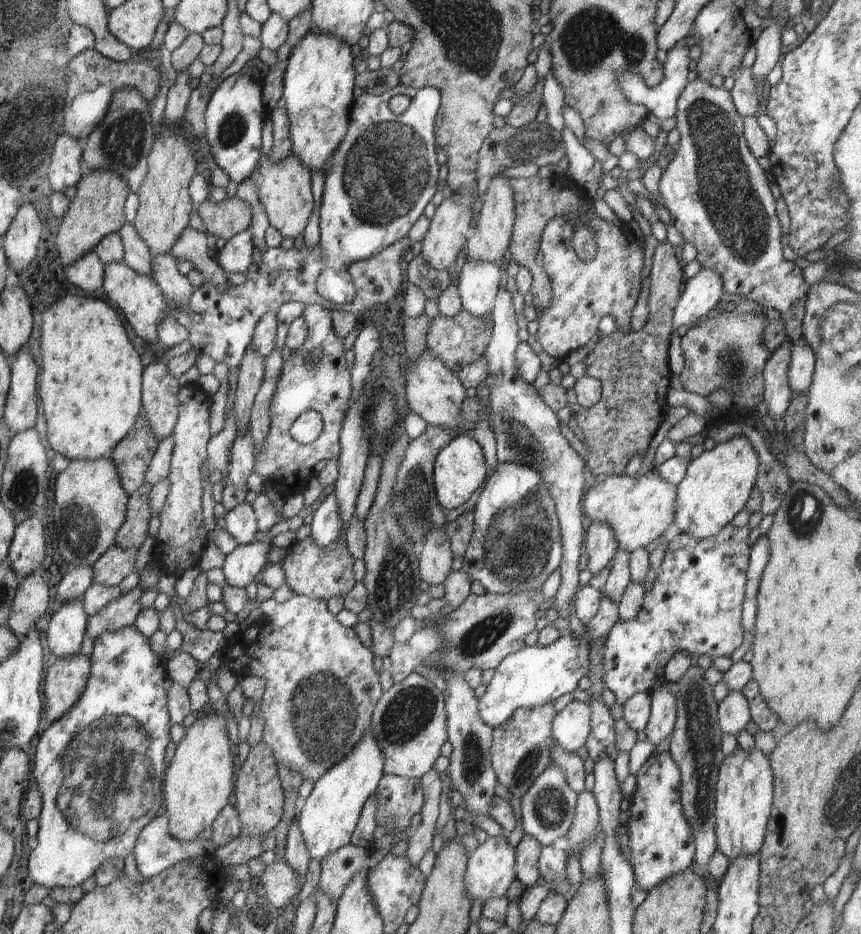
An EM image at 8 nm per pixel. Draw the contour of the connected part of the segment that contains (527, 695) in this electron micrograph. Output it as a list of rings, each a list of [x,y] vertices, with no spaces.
[[[570,630],[563,632],[561,638],[558,638],[554,644],[550,644],[546,647],[540,647],[539,645],[524,646],[522,650],[506,656],[496,669],[494,670],[494,678],[488,684],[486,693],[479,699],[480,718],[492,729],[499,728],[510,718],[510,716],[518,710],[518,708],[540,708],[540,706],[546,706],[548,702],[556,701],[566,693],[572,693],[576,690],[580,678],[584,676],[588,677],[590,672],[590,658],[588,658],[588,650],[590,650],[590,642],[588,642],[588,636],[584,633],[584,636],[580,638],[580,642],[572,636]]]

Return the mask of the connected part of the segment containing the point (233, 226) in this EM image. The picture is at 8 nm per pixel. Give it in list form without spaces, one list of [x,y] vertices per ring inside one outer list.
[[[234,196],[226,197],[222,202],[215,204],[207,199],[196,209],[202,218],[206,232],[226,241],[236,234],[250,230],[252,210],[250,204]]]

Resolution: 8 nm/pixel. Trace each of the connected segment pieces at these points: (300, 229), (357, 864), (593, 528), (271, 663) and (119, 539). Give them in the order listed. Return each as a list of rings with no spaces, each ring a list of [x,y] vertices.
[[[293,153],[280,162],[274,162],[270,155],[260,156],[256,168],[249,177],[256,184],[258,196],[264,212],[268,215],[270,225],[276,228],[283,238],[296,240],[301,234],[304,234],[313,211],[311,174],[308,172],[308,168]]]
[[[344,845],[321,860],[319,887],[337,904],[351,876],[359,870],[371,868],[373,859],[369,848]]]
[[[598,522],[598,524],[587,524],[583,549],[588,554],[588,570],[595,576],[615,558],[619,546],[608,524]]]
[[[296,595],[286,600],[284,603],[275,602],[273,599],[266,600],[258,604],[264,614],[264,619],[253,623],[250,628],[244,632],[233,632],[229,636],[229,640],[223,647],[223,662],[218,668],[216,674],[220,674],[222,670],[230,671],[233,676],[239,680],[245,677],[258,677],[266,681],[265,691],[262,696],[260,707],[256,708],[259,715],[264,720],[264,731],[262,742],[272,750],[272,756],[277,766],[290,768],[294,772],[298,772],[302,776],[302,780],[307,780],[310,783],[316,783],[324,776],[328,770],[334,768],[336,764],[340,764],[350,752],[352,748],[356,748],[356,744],[360,742],[360,738],[370,732],[371,717],[376,707],[376,702],[382,697],[383,691],[380,685],[379,672],[374,668],[374,658],[371,648],[366,648],[356,635],[353,628],[345,628],[338,622],[336,615],[331,614],[327,607],[326,600],[312,600],[305,595]]]
[[[143,483],[141,487],[129,496],[126,519],[116,532],[115,545],[128,549],[141,547],[149,536],[149,521],[151,520],[151,506],[149,505],[149,485]]]

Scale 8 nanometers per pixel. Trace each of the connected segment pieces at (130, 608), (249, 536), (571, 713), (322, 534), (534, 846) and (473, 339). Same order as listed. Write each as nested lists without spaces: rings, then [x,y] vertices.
[[[138,585],[130,594],[120,596],[118,600],[112,600],[96,616],[88,618],[86,634],[93,642],[96,642],[96,638],[104,632],[116,632],[120,628],[134,626],[134,622],[141,612],[142,595],[142,588]]]
[[[248,502],[241,503],[233,510],[225,514],[226,530],[236,539],[238,545],[248,545],[256,541],[256,533],[259,531],[253,507]]]
[[[571,701],[552,722],[554,742],[570,754],[576,755],[577,750],[585,746],[590,732],[590,706],[584,702]]]
[[[329,495],[323,498],[322,504],[314,512],[314,520],[310,526],[312,531],[310,537],[319,546],[326,547],[339,540],[344,528],[336,496]]]
[[[524,835],[515,847],[515,873],[524,888],[536,885],[541,876],[537,867],[541,850],[538,840],[529,835]]]
[[[460,310],[454,318],[438,314],[431,320],[427,334],[427,350],[436,356],[452,373],[460,373],[466,366],[477,362],[484,355],[492,337],[492,318],[474,318],[466,310]]]

